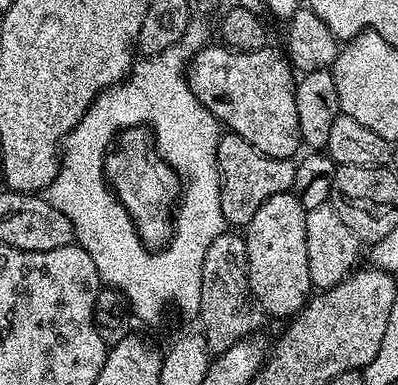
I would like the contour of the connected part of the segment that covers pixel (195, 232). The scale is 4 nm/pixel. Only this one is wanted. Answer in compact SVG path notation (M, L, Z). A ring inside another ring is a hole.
M198 26L191 28L168 50L158 56L139 59L130 69L130 75L111 88L106 88L90 103L90 108L80 118L76 127L66 135L60 149L58 173L52 183L44 189L44 195L60 214L68 217L74 227L74 238L79 248L83 248L96 262L98 279L103 285L117 288L126 295L130 311L142 320L158 320L162 311L170 303L179 304L190 314L197 313L200 306L200 282L204 254L208 254L208 246L227 227L222 213L222 179L218 176L218 140L224 135L223 125L199 102L196 94L190 89L188 65L194 56L207 43L206 32ZM138 120L150 120L154 128L158 128L158 144L162 144L162 156L170 160L170 164L178 164L182 172L186 172L186 204L182 204L182 220L178 220L178 240L170 244L170 252L162 252L158 260L146 260L146 252L142 252L142 244L134 240L134 228L130 228L130 220L126 220L126 212L110 200L110 192L102 188L102 148L106 148L106 140L114 136L114 128L122 128L122 124L138 124Z

